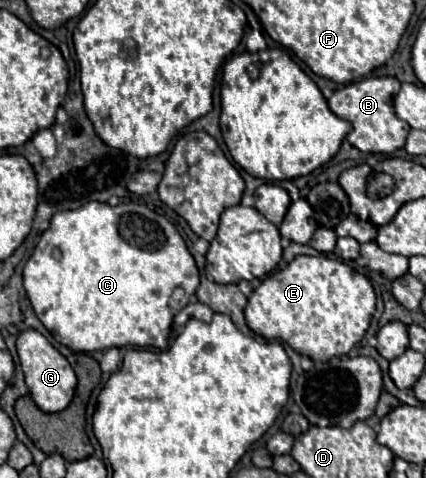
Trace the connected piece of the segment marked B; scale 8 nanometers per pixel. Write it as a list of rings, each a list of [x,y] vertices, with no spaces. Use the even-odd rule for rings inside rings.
[[[370,76],[370,78],[362,78],[358,82],[338,88],[328,100],[328,106],[336,116],[352,122],[352,132],[346,136],[346,140],[352,146],[356,146],[360,152],[392,154],[394,150],[404,146],[410,126],[394,114],[392,100],[398,90],[400,90],[400,82],[394,76],[382,76],[382,78]]]

